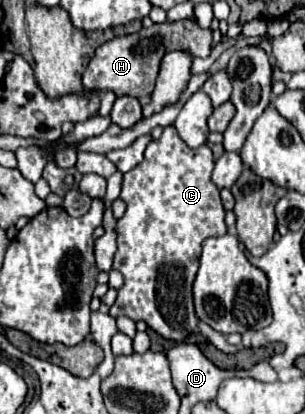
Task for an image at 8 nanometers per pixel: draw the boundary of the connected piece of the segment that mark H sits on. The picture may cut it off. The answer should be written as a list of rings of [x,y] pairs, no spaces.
[[[181,19],[173,23],[171,21],[157,23],[133,35],[115,37],[97,47],[93,59],[89,61],[83,73],[83,87],[113,91],[117,97],[129,95],[139,99],[143,95],[151,95],[159,71],[159,57],[163,57],[163,53],[171,49],[187,49],[193,53],[193,57],[205,59],[211,53],[211,29],[201,29],[193,19]]]

